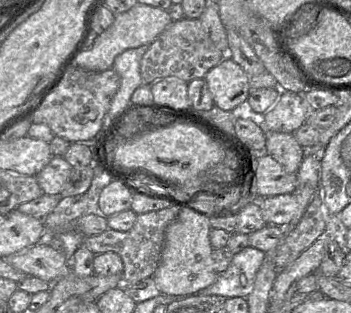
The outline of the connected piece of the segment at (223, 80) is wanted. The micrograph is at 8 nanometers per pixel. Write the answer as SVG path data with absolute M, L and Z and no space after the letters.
M230 57L211 68L204 77L214 105L225 111L237 109L248 98L250 77Z

